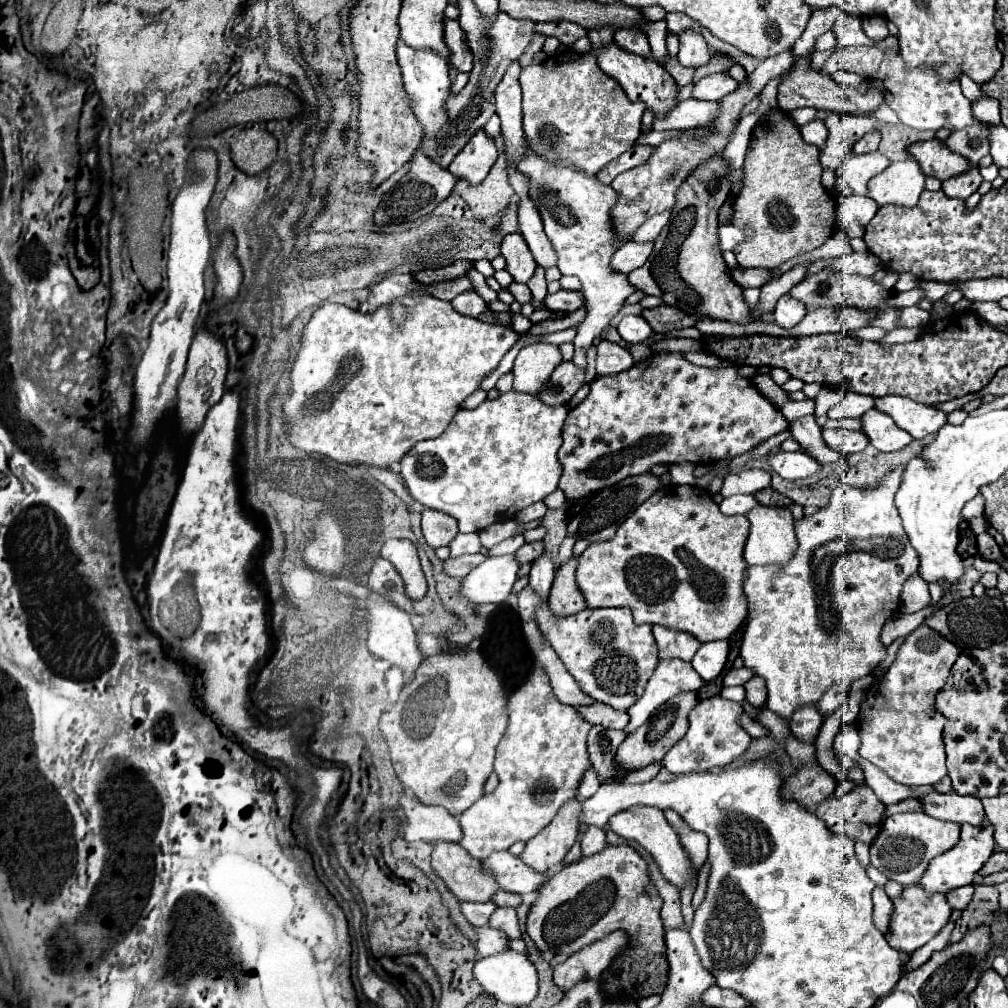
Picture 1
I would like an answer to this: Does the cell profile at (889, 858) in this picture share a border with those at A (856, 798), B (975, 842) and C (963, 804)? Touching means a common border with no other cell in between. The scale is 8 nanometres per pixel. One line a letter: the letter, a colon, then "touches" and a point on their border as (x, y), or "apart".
A: touches (878, 832)
B: touches (941, 854)
C: touches (941, 819)

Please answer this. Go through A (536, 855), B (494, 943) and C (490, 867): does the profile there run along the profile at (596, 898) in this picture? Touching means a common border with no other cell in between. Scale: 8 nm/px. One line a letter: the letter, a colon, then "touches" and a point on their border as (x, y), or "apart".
A: touches (555, 870)
B: apart
C: touches (542, 882)

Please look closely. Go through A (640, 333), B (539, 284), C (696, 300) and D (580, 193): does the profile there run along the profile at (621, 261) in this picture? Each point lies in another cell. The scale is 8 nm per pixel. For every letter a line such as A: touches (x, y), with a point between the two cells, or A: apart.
A: apart
B: apart
C: touches (644, 262)
D: touches (611, 267)

